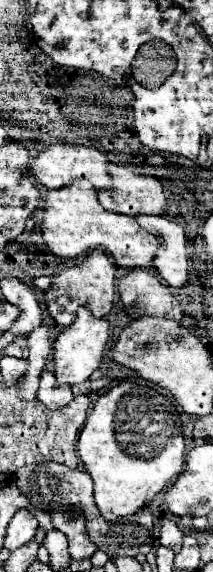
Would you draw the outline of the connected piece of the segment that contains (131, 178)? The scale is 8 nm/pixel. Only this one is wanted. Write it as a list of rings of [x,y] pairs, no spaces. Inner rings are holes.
[[[110,165],[108,171],[110,171],[114,183],[112,183],[112,189],[100,189],[100,203],[104,209],[124,213],[124,215],[134,215],[134,217],[138,217],[138,215],[164,215],[166,213],[168,201],[166,201],[162,181],[158,177],[138,175],[138,173],[132,173],[120,165]]]

